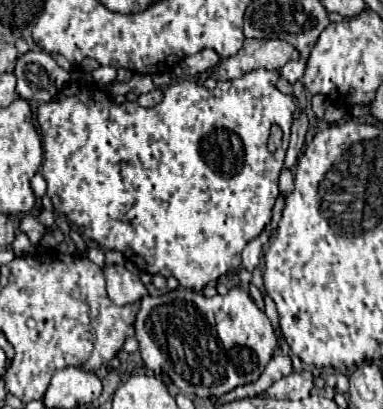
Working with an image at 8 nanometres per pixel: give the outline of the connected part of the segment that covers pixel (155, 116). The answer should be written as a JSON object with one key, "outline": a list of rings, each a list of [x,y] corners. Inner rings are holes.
{"outline":[[[255,69],[241,79],[233,81],[219,81],[213,91],[197,85],[195,81],[179,81],[173,83],[163,91],[163,101],[151,109],[141,107],[139,103],[125,101],[121,105],[113,103],[107,89],[97,87],[95,83],[81,81],[81,83],[69,83],[55,99],[41,103],[37,107],[37,121],[41,127],[41,143],[43,143],[43,167],[41,175],[47,181],[47,195],[53,201],[53,207],[57,213],[63,213],[77,229],[87,235],[89,239],[97,241],[105,249],[113,249],[123,253],[127,259],[131,259],[137,267],[143,271],[163,277],[177,277],[179,283],[187,289],[201,291],[205,285],[217,281],[221,275],[237,269],[241,265],[241,251],[243,247],[255,239],[265,225],[271,221],[271,209],[275,205],[275,199],[279,195],[279,173],[283,169],[283,159],[289,143],[289,131],[293,123],[293,111],[295,101],[291,95],[283,95],[275,83],[279,73],[267,71],[267,69]],[[271,125],[279,125],[283,129],[283,147],[277,151],[267,149],[267,139],[271,133]]]}

